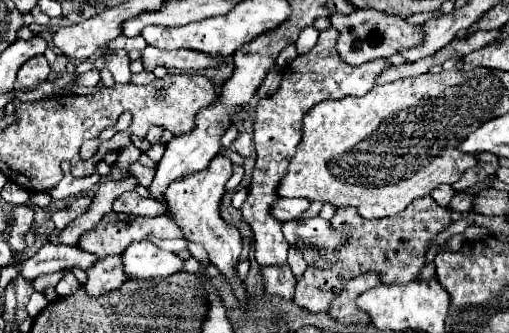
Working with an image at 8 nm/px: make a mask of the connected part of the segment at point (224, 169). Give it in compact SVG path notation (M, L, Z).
M218 153L204 171L196 171L194 175L182 175L182 179L170 183L170 187L166 189L166 201L170 207L170 217L182 227L186 239L200 243L206 249L210 263L218 267L220 273L232 283L232 289L238 295L238 299L246 299L246 287L236 275L236 263L242 251L242 237L236 227L228 225L220 217L220 199L224 195L224 185L230 179L230 175L232 161L226 155Z

